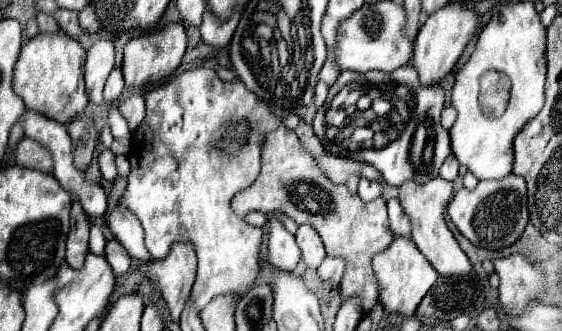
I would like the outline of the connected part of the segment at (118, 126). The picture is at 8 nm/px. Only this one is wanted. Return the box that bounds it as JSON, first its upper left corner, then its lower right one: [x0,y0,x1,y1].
[106,109,130,139]

